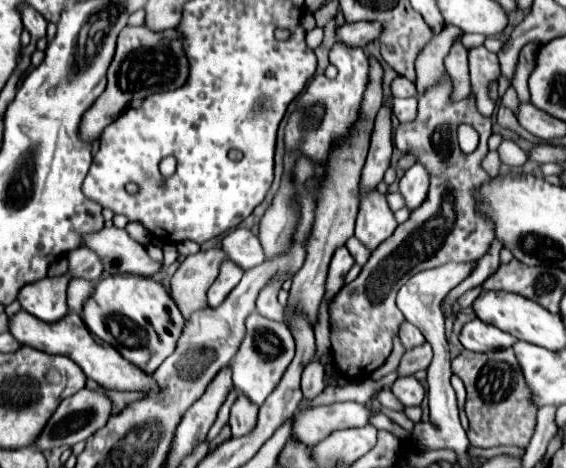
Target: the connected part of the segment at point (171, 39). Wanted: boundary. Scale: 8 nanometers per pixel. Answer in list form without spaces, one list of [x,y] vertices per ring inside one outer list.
[[[145,26],[123,28],[117,38],[117,52],[107,70],[107,88],[95,100],[95,104],[83,114],[79,124],[79,136],[87,144],[95,144],[101,132],[129,106],[133,96],[149,96],[161,90],[173,90],[185,84],[189,74],[189,64],[183,54],[181,36],[173,30],[151,32]]]

